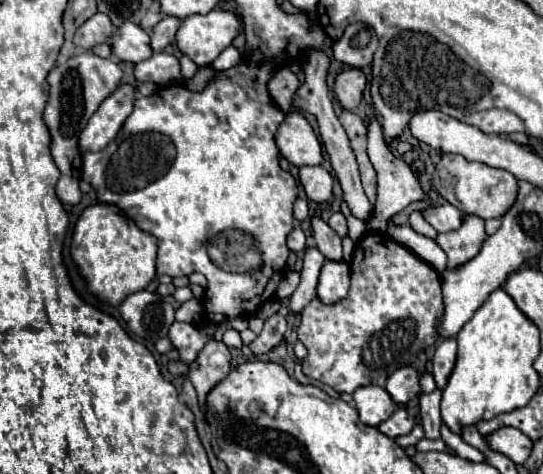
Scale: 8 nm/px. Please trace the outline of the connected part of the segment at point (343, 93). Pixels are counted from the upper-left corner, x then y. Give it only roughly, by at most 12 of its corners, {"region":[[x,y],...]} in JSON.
{"region":[[361,69],[337,75],[333,91],[343,109],[359,105],[367,77]]}

